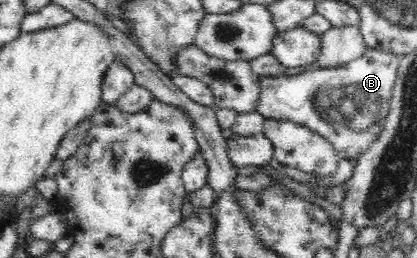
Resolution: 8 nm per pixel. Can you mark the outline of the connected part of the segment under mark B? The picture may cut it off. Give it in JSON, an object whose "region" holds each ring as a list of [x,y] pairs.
{"region":[[[367,47],[359,58],[342,67],[327,68],[315,63],[309,70],[297,75],[261,77],[262,88],[256,112],[264,119],[289,120],[301,127],[305,126],[332,143],[339,159],[358,160],[382,134],[386,116],[390,112],[400,59],[397,55]]]}

